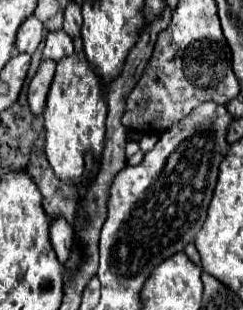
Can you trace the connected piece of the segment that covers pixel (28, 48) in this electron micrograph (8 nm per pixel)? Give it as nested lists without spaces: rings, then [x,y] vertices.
[[[36,16],[26,18],[18,30],[18,36],[16,36],[16,50],[32,54],[42,40],[42,28],[44,26],[40,20],[36,20]]]

